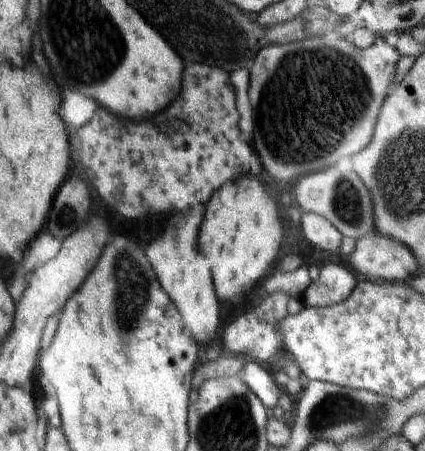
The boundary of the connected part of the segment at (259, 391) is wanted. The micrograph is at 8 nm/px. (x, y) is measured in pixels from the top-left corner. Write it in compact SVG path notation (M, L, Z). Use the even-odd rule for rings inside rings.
M245 361L239 375L266 409L273 409L278 405L282 387L276 385L259 362Z

